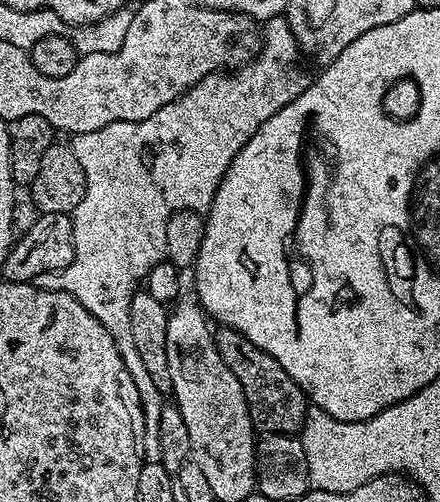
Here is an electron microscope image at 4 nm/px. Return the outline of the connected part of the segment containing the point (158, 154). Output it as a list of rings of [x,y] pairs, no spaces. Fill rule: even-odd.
[[[286,16],[269,19],[262,26],[261,32],[263,43],[258,57],[250,65],[234,71],[210,73],[176,101],[149,115],[149,119],[109,123],[109,127],[101,127],[97,131],[76,133],[69,141],[73,155],[77,155],[77,163],[81,163],[85,171],[85,195],[81,203],[77,203],[71,217],[75,240],[73,263],[69,263],[69,267],[60,273],[37,275],[33,283],[38,289],[60,289],[62,293],[73,295],[81,307],[85,307],[85,311],[94,315],[103,324],[105,331],[113,335],[117,351],[121,351],[121,359],[141,399],[145,430],[143,459],[146,463],[159,463],[161,459],[159,424],[165,394],[157,387],[157,383],[153,383],[153,378],[141,360],[141,355],[137,355],[137,346],[133,343],[133,331],[129,328],[129,307],[131,297],[137,291],[138,285],[135,284],[138,281],[140,284],[146,278],[155,262],[166,258],[165,223],[169,211],[190,209],[193,213],[203,213],[210,209],[217,187],[225,171],[229,171],[229,163],[233,163],[237,151],[249,143],[257,127],[261,127],[269,115],[277,115],[285,103],[293,103],[293,99],[305,92],[309,84],[309,76],[299,62],[299,44]]]

